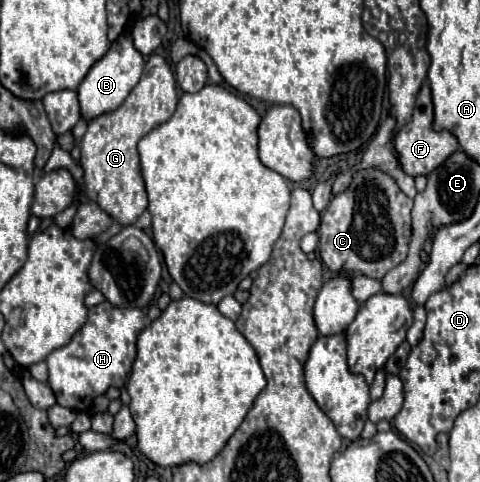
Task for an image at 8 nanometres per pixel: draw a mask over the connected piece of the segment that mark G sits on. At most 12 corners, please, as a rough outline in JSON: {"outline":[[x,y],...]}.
{"outline":[[169,63],[89,121],[85,195],[121,225],[147,209],[137,143],[177,105]]}

